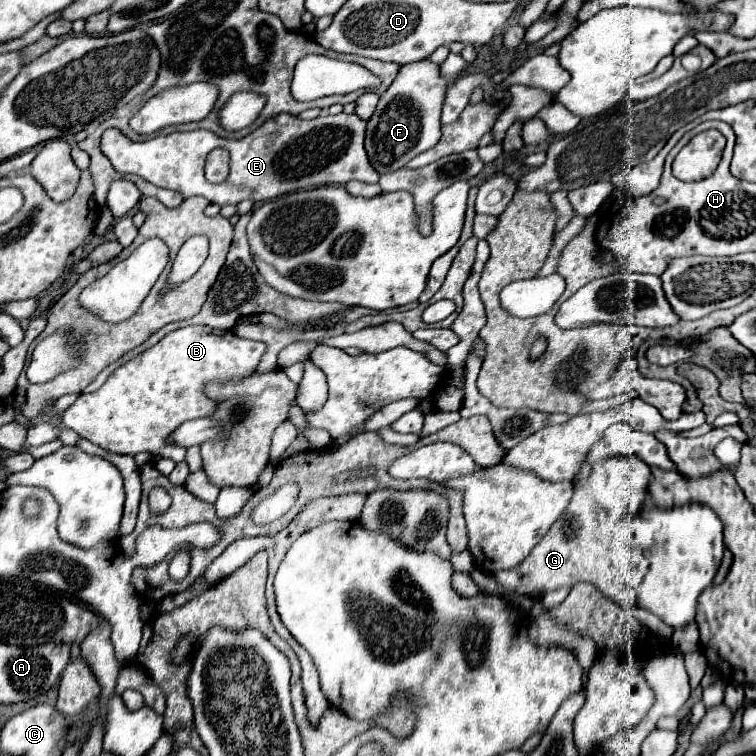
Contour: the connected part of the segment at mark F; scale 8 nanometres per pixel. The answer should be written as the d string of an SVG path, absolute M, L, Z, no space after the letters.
M430 59L400 67L396 79L384 91L374 115L366 123L366 153L380 175L404 167L410 159L438 143L440 109L450 83L454 83L454 79L444 79L444 75L440 75L440 65Z

